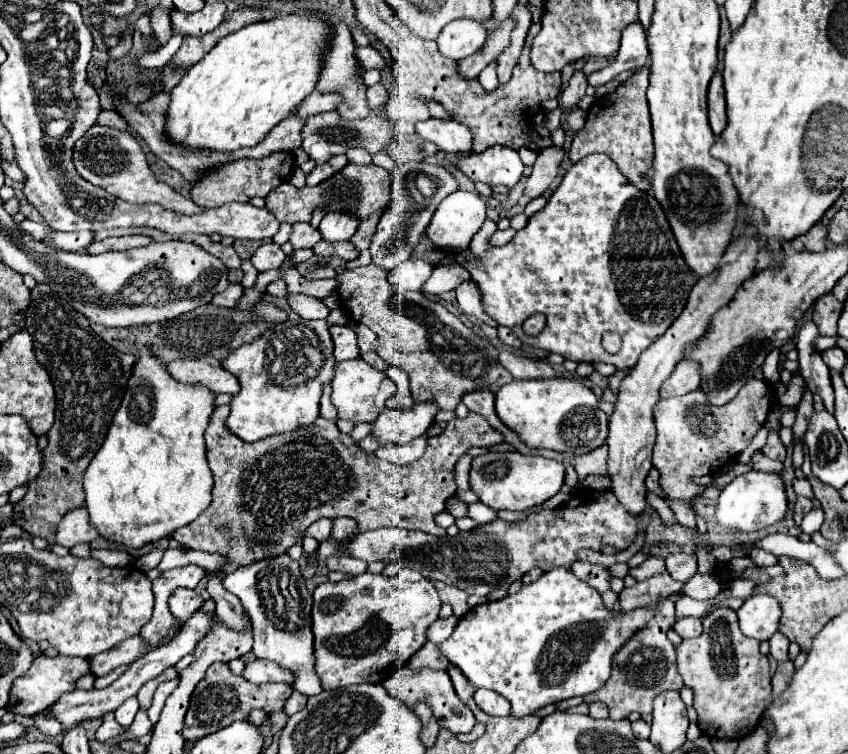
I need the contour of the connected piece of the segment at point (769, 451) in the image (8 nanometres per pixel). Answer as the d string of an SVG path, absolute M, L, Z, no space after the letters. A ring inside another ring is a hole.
M771 431L769 433L769 439L767 439L767 445L763 447L763 453L767 457L771 457L771 459L785 461L785 445L779 439L779 431Z

